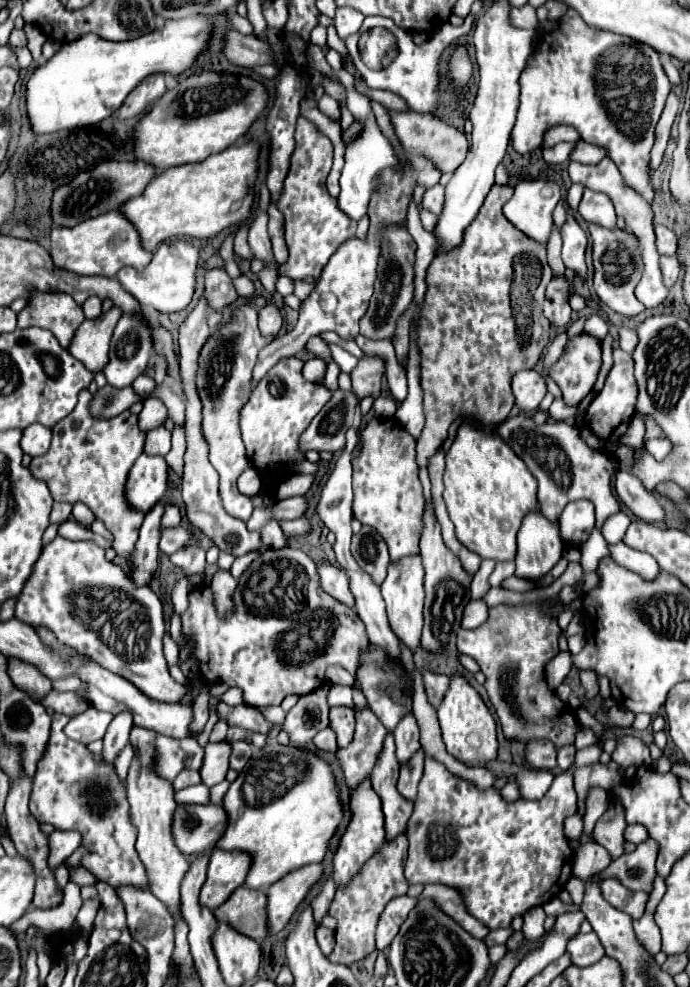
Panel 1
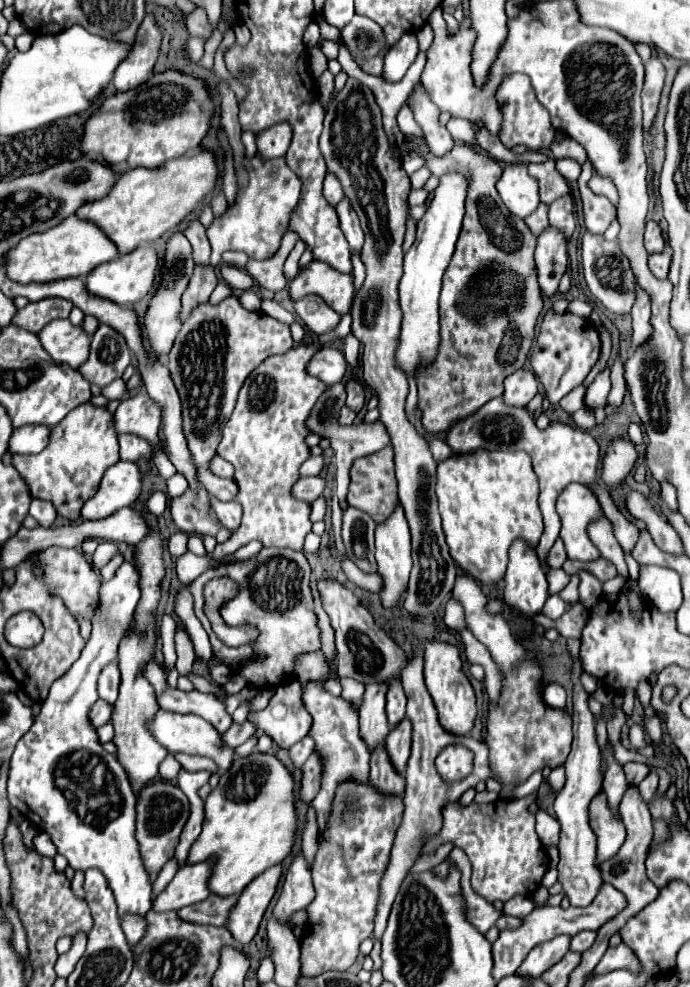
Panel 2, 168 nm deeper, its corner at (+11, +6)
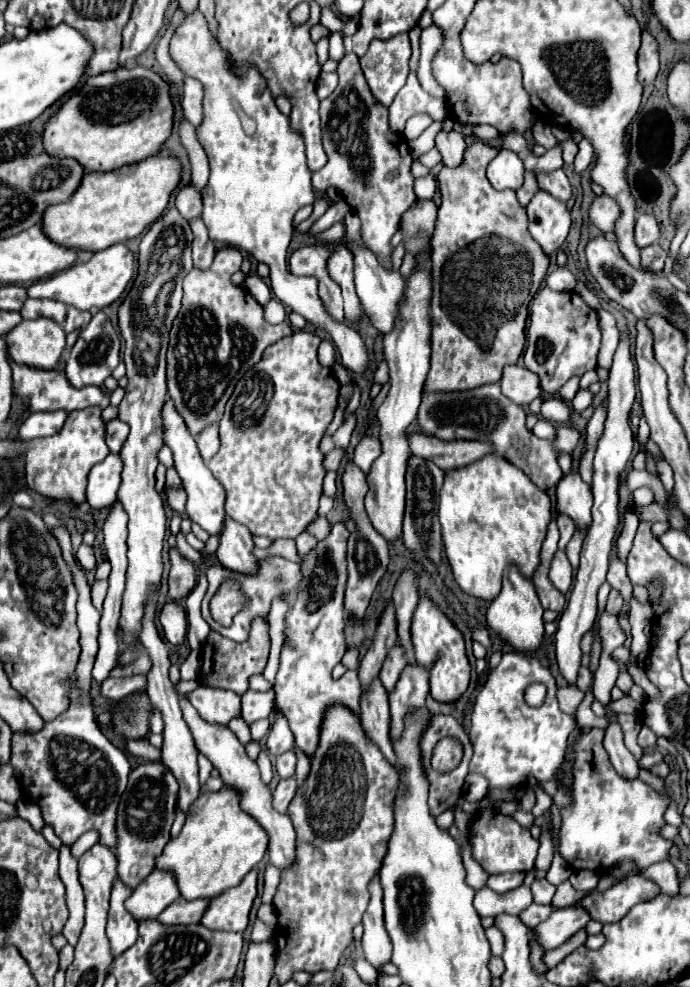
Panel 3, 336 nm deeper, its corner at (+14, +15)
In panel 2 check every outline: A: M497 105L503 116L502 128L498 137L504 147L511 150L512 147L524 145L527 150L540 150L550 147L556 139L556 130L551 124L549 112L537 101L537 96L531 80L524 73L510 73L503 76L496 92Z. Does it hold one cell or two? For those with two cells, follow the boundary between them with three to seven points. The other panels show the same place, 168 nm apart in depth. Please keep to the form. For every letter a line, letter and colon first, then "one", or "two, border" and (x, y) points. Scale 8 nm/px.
A: one

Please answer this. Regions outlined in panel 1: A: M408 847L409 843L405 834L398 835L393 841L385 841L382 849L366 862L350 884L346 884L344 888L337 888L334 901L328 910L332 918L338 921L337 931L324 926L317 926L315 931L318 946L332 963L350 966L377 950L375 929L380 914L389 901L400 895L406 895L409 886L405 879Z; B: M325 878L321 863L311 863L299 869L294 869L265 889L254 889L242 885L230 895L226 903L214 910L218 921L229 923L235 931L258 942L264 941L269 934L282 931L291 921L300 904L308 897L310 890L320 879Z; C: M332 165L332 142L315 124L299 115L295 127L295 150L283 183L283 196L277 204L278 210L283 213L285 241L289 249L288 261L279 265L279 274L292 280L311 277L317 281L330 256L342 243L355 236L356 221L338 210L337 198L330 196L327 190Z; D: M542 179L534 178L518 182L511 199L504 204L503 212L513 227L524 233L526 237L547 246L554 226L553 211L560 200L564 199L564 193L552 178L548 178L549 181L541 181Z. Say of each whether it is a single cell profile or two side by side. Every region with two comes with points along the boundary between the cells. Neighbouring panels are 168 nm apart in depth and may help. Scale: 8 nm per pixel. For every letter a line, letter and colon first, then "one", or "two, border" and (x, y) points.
A: two, border (335, 931), (335, 944), (329, 956)
B: two, border (267, 890), (266, 913), (269, 933)
C: one
D: one

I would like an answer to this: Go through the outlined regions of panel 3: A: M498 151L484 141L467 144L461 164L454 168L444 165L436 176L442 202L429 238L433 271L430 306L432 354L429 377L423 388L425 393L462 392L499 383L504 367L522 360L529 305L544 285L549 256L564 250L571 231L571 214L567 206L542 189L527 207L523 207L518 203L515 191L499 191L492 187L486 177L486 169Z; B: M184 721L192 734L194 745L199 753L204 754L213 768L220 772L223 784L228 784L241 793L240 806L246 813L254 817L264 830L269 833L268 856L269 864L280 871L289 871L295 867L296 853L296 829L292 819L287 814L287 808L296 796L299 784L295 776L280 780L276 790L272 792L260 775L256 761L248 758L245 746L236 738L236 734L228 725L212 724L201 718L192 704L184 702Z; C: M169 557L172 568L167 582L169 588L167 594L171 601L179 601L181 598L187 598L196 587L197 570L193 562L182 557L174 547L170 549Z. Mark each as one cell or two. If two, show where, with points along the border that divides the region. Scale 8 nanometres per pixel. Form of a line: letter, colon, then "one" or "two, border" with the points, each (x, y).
A: two, border (525, 207), (528, 234), (548, 257)
B: two, border (273, 792), (273, 807), (286, 813)
C: one

